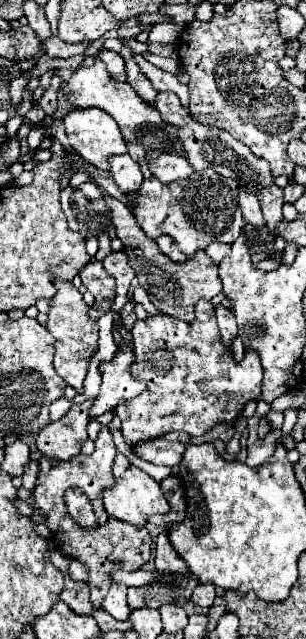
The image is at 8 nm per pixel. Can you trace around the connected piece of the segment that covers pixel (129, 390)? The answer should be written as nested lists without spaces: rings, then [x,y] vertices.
[[[118,324],[118,330],[123,339],[123,344],[128,344],[128,350],[118,350],[116,356],[110,362],[100,362],[100,394],[94,398],[94,404],[90,408],[90,416],[96,418],[108,410],[114,410],[120,400],[128,400],[138,396],[144,390],[144,384],[132,378],[130,364],[134,362],[132,354],[132,335],[128,330]]]

